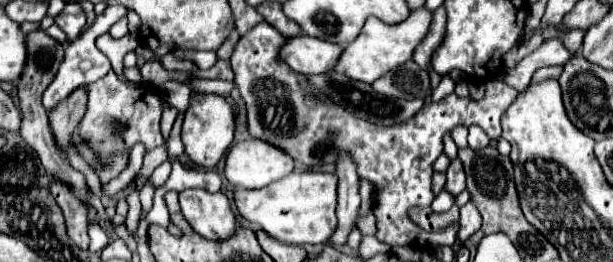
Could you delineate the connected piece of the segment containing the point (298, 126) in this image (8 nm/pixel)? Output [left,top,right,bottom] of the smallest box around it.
[231,22,519,246]

